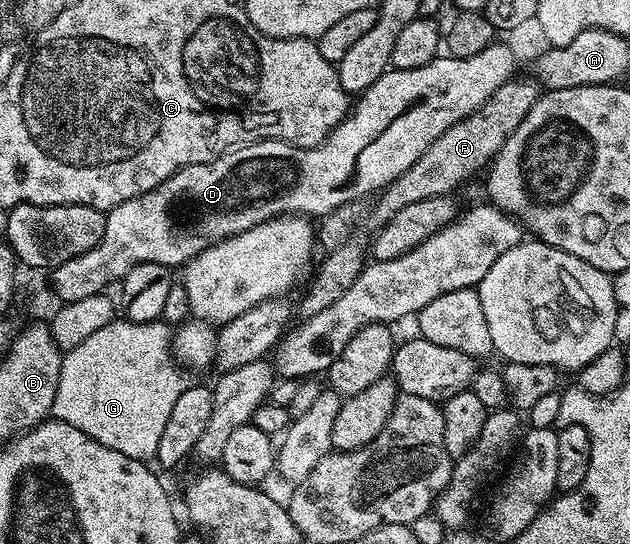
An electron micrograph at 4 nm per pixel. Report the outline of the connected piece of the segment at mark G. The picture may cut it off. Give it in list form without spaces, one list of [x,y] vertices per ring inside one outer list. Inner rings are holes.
[[[125,319],[110,321],[100,331],[95,331],[80,343],[80,347],[65,350],[60,367],[60,383],[56,383],[56,399],[50,412],[53,420],[68,423],[76,431],[84,431],[96,443],[120,451],[137,461],[149,462],[156,458],[156,447],[160,447],[160,435],[175,405],[176,399],[192,383],[187,370],[179,365],[172,348],[172,329],[159,319],[152,323],[132,323]]]

